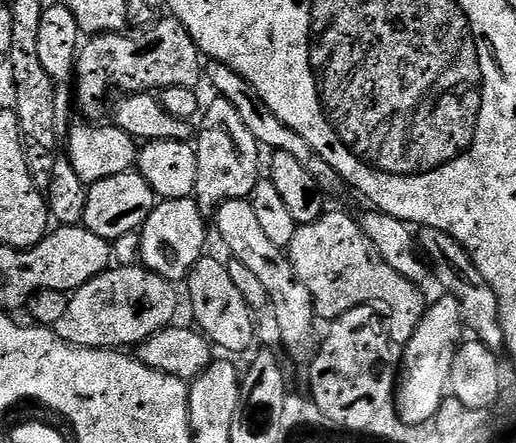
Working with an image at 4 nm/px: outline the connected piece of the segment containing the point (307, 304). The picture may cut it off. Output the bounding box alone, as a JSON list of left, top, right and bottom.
[213,198,315,350]

